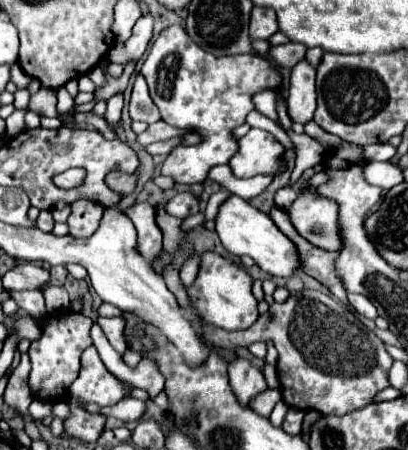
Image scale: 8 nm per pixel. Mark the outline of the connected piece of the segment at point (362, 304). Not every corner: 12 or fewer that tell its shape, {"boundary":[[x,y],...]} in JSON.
{"boundary":[[349,293],[349,301],[367,319],[377,317],[377,309],[367,297]]}

